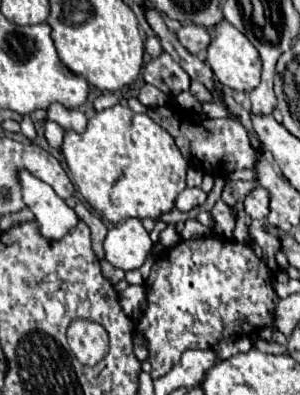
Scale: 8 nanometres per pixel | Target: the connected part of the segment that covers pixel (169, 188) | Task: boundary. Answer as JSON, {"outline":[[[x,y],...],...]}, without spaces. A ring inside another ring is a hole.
{"outline":[[[121,104],[97,112],[83,134],[65,132],[63,156],[93,212],[113,224],[127,218],[157,220],[175,208],[179,192],[187,186],[185,174],[189,164],[173,136],[147,114],[135,114]]]}

